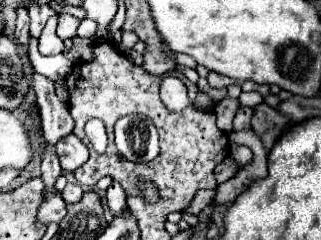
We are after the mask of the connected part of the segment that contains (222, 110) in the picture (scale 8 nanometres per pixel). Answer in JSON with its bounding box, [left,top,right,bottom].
[213,98,239,134]

